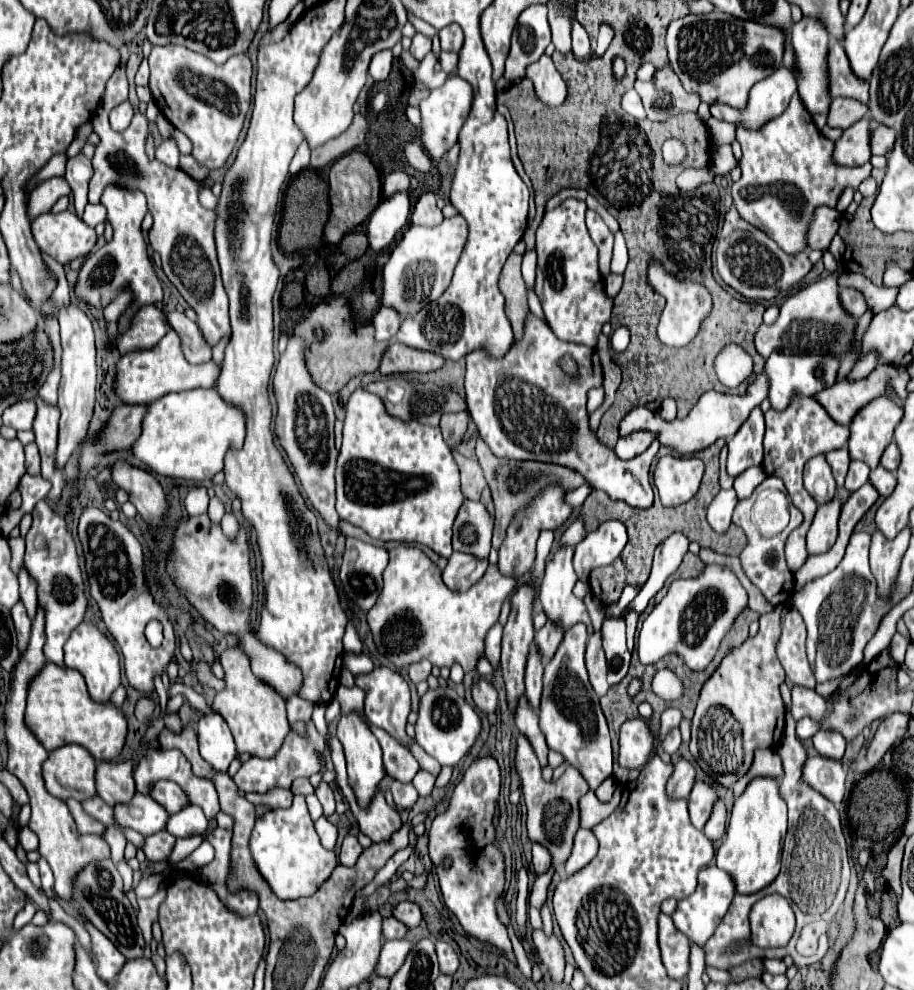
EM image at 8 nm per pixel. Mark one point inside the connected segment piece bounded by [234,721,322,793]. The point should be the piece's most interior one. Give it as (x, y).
(298, 757)

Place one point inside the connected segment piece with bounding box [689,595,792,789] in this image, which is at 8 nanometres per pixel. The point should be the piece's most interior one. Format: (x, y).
(745, 711)

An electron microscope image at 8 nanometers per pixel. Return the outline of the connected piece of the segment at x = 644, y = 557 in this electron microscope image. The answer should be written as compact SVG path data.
M702 459L706 465L704 471L704 479L700 485L698 495L694 495L694 499L690 499L690 503L684 503L680 507L662 507L662 503L656 499L656 503L648 509L634 509L628 503L622 501L612 501L606 493L592 493L584 507L582 507L582 515L586 519L586 527L588 531L598 529L598 525L602 525L604 521L616 519L622 521L628 529L628 543L622 551L622 555L610 563L608 567L598 569L598 585L602 589L602 597L606 599L606 603L616 603L622 595L624 585L644 585L648 575L650 575L650 567L652 567L652 555L656 545L660 545L668 535L672 535L674 531L682 531L690 541L696 541L700 547L710 547L718 553L726 553L726 555L738 555L744 545L746 545L746 537L744 531L738 525L730 525L726 533L716 533L710 523L706 521L706 509L712 503L712 499L720 493L720 485L718 485L718 459Z

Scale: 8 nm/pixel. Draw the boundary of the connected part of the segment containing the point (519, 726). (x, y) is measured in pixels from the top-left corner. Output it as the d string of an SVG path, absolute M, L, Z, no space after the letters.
M525 694L520 697L516 711L518 711L518 713L516 713L516 721L514 721L516 733L524 735L524 737L530 741L536 757L540 759L542 765L546 765L548 745L546 745L544 735L542 735L542 731L540 731L540 727L538 727L538 715L536 715L536 711L530 709Z

